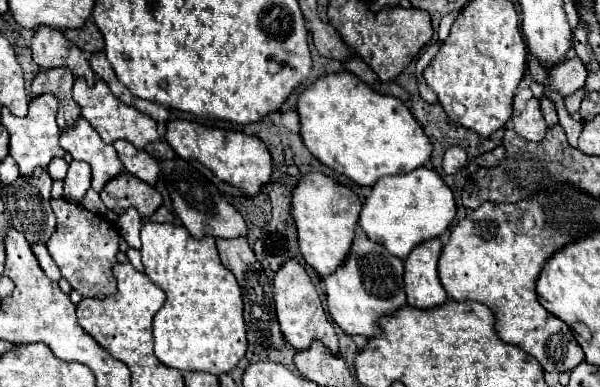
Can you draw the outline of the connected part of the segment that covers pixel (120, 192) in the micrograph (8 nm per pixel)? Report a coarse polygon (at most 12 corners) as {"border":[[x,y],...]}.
{"border":[[122,172],[102,188],[116,214],[134,206],[146,218],[162,204],[156,188]]}

